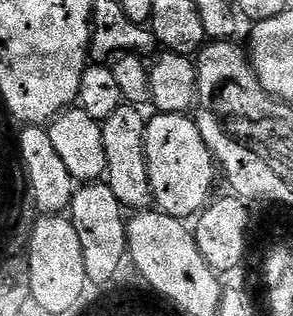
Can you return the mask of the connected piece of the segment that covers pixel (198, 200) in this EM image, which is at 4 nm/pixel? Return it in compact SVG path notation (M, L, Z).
M152 114L147 119L147 168L154 206L174 219L190 220L212 202L217 164L190 114Z

